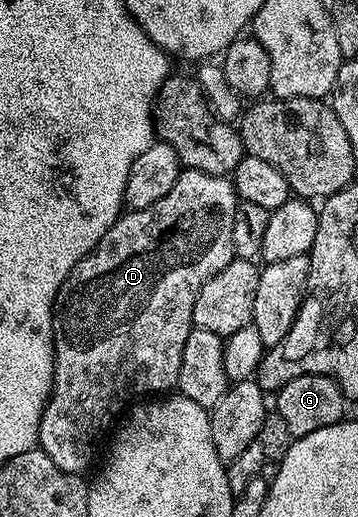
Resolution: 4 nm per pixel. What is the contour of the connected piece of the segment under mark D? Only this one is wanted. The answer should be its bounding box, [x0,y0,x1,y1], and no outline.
[38,168,239,475]

